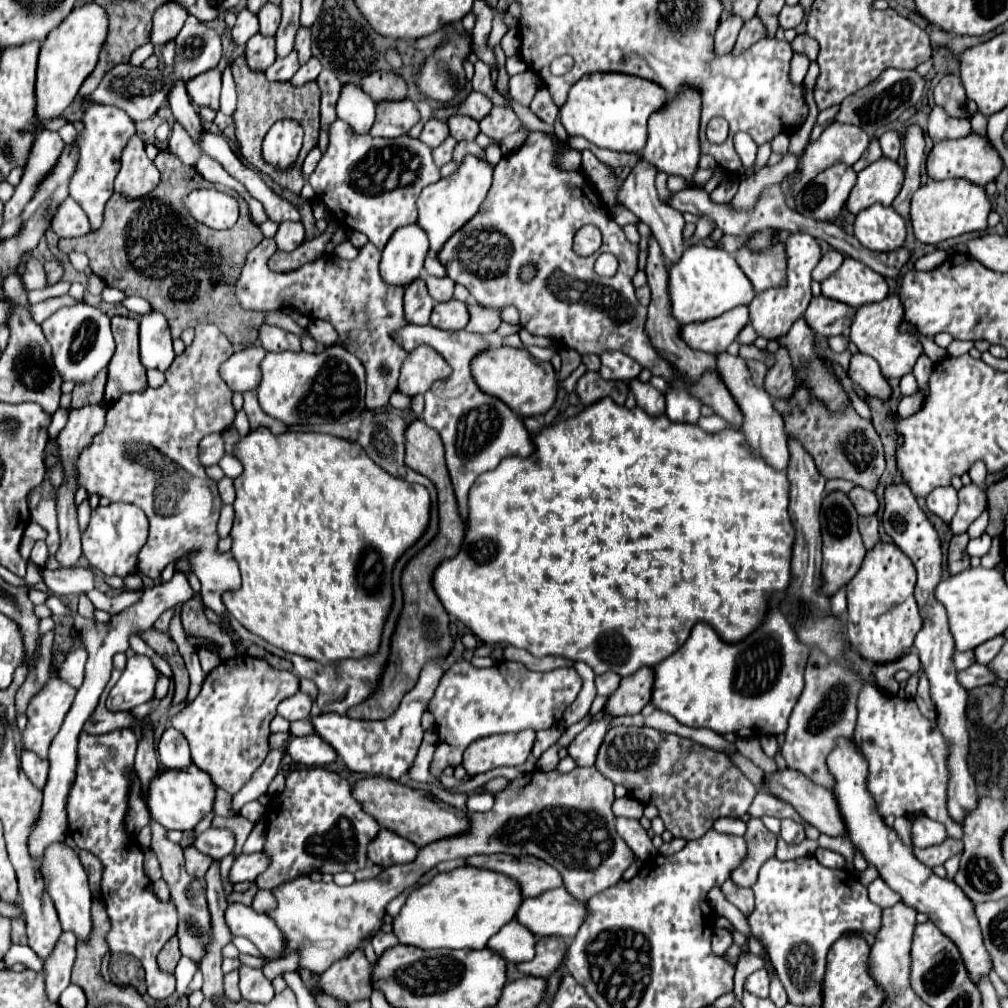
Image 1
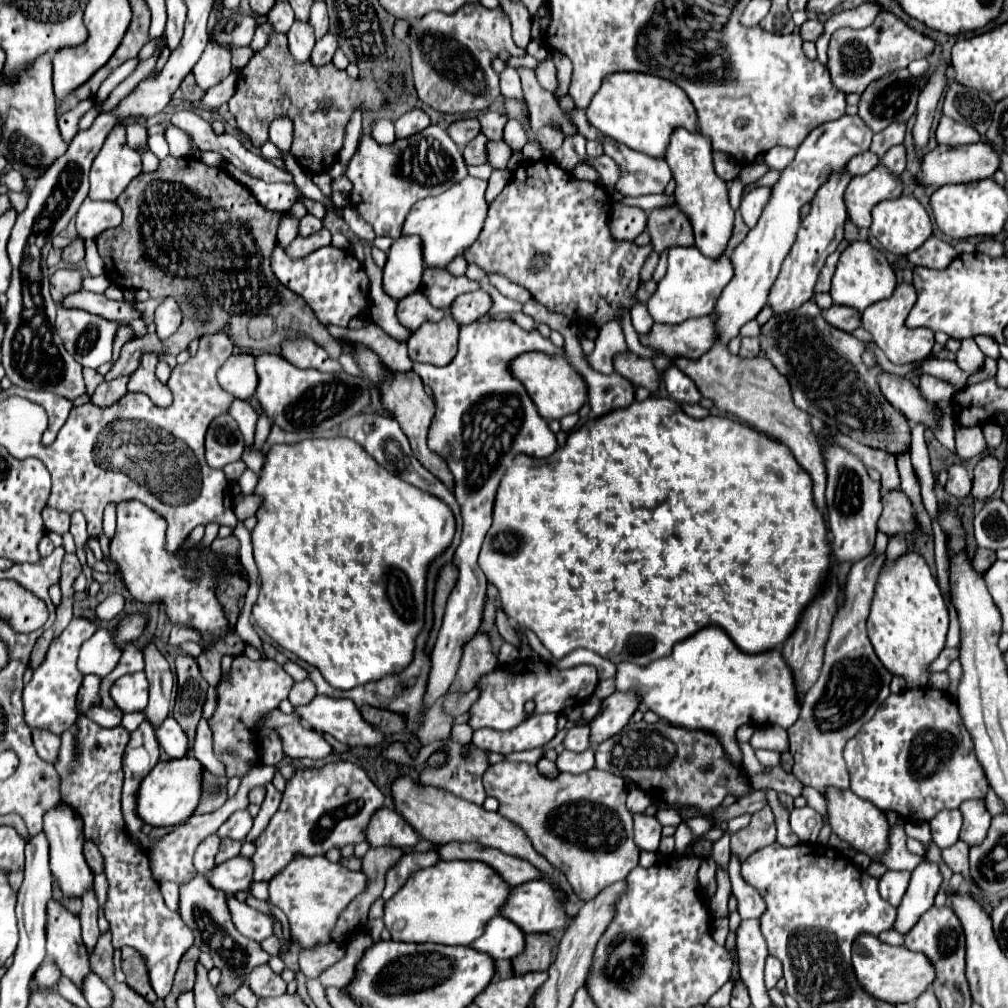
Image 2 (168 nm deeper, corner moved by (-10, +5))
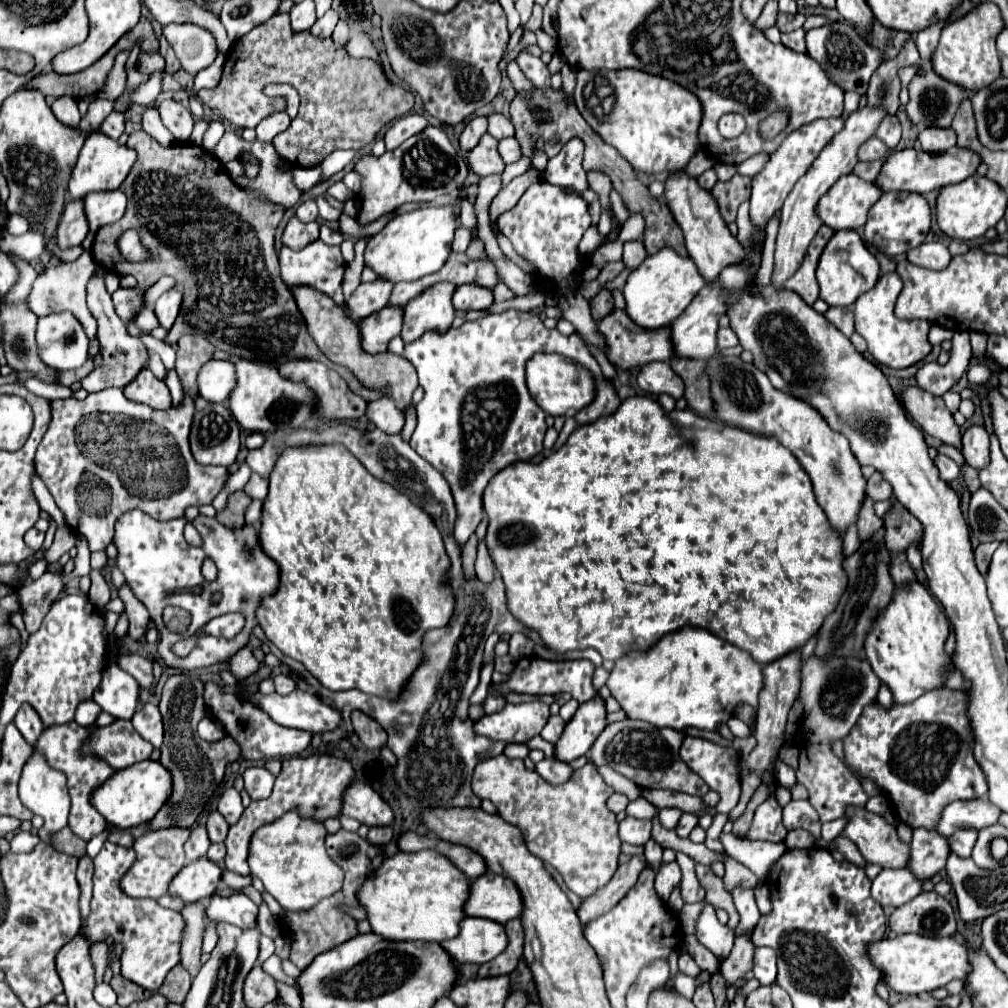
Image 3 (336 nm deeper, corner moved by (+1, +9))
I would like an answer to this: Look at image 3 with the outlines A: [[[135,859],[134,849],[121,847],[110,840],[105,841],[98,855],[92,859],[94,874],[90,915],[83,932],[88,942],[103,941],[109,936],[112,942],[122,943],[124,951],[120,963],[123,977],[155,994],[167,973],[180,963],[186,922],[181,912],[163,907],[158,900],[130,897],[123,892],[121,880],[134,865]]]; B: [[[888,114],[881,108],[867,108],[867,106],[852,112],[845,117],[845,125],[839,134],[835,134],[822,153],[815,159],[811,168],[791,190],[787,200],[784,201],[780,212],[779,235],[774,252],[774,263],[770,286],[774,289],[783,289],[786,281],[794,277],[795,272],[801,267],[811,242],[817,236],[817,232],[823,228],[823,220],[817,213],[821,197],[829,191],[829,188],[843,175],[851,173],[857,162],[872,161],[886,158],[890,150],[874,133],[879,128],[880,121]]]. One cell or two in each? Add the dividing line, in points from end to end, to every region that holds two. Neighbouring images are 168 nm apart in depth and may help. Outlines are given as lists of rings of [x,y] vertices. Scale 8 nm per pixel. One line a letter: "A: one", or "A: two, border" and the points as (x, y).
A: one
B: two, border (873, 137), (869, 137), (857, 148), (856, 157), (858, 161)

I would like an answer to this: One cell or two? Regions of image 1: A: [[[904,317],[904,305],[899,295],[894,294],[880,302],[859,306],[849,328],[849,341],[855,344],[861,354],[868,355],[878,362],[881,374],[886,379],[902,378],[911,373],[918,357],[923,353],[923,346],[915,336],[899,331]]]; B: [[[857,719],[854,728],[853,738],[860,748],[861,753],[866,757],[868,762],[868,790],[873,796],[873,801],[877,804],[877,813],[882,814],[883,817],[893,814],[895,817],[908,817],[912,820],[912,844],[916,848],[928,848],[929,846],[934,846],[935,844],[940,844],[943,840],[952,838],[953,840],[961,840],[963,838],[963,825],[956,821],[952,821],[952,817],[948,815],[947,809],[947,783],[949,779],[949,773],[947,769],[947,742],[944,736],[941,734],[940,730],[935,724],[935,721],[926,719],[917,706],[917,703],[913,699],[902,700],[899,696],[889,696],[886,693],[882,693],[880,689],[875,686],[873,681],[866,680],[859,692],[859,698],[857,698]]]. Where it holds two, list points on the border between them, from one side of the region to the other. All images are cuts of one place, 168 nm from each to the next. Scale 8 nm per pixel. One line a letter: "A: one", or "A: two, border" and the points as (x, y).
A: one
B: two, border (911, 819), (917, 814), (926, 815), (938, 821), (945, 828), (947, 836)

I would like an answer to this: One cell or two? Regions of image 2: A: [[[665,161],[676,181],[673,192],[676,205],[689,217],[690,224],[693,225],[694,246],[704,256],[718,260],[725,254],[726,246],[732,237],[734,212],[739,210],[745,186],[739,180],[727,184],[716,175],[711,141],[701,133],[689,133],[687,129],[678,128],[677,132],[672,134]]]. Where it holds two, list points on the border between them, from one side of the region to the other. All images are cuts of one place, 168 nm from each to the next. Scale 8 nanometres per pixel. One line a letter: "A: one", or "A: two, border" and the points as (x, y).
A: two, border (729, 184), (727, 188), (728, 202), (735, 211)

